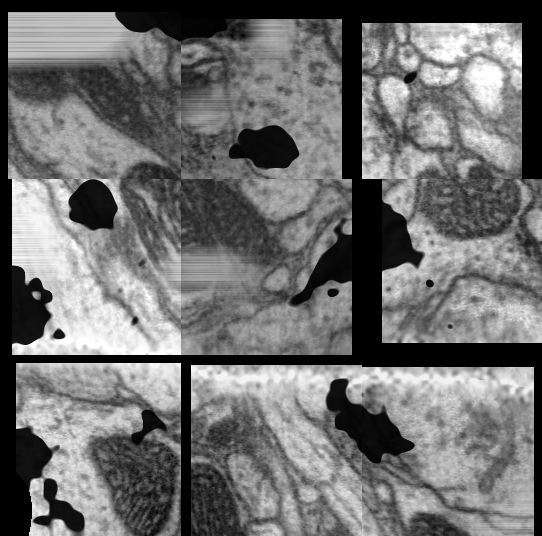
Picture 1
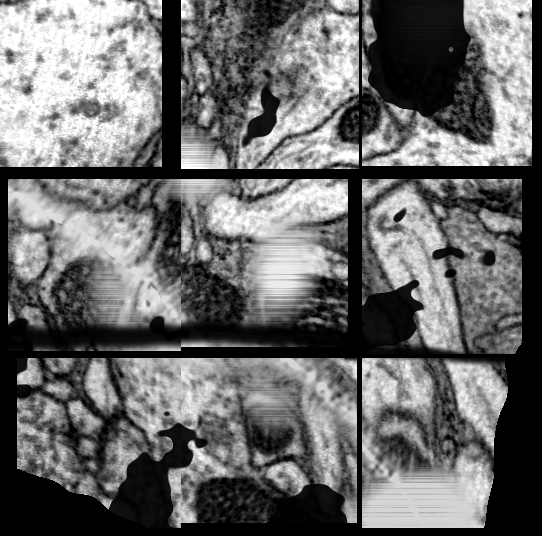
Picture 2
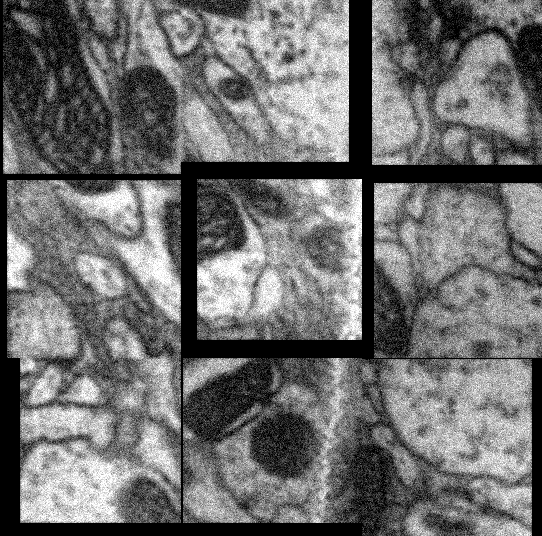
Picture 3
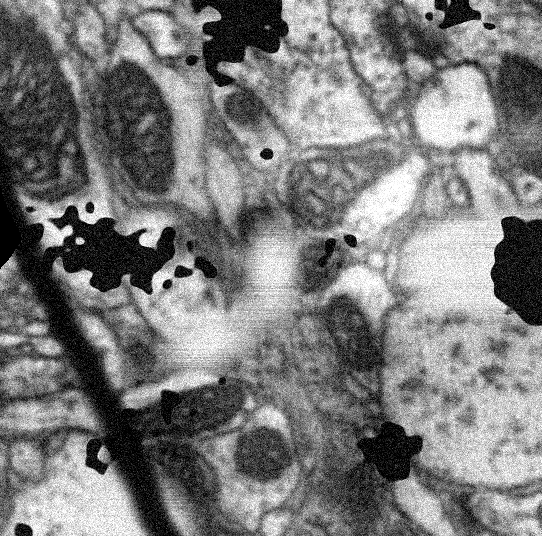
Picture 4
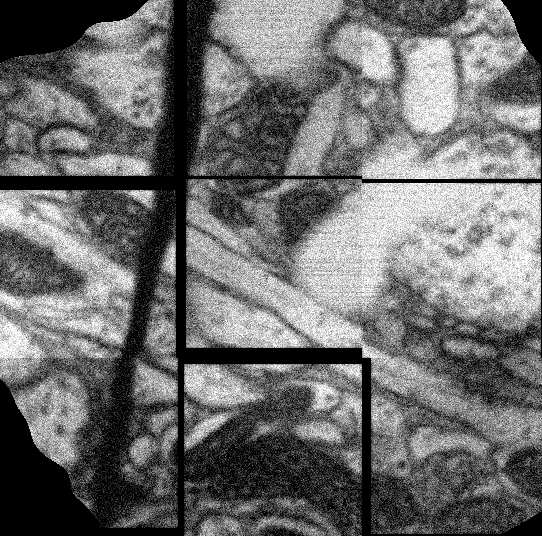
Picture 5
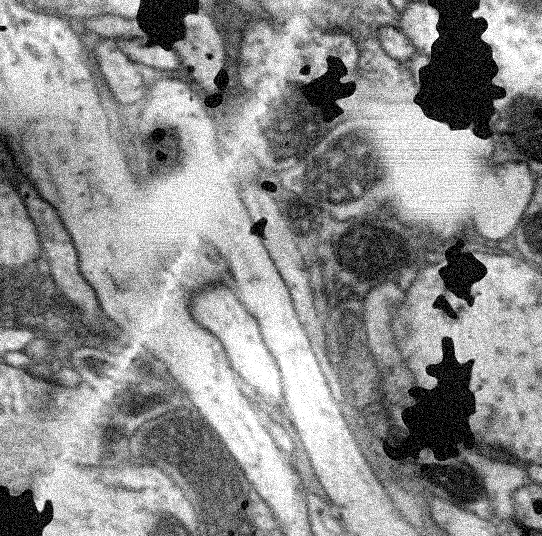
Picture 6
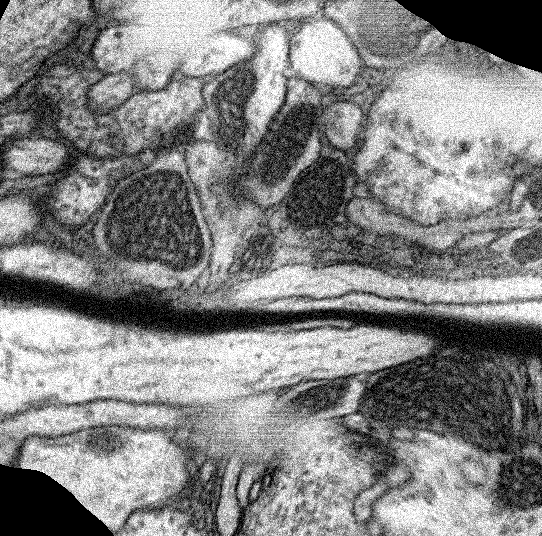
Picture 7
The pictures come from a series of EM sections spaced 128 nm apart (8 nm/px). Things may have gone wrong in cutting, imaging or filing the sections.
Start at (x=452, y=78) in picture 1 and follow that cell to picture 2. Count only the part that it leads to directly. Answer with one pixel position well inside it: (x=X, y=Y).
(x=61, y=389)

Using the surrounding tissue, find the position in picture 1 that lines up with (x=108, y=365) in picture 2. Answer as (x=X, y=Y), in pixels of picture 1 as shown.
(x=385, y=113)

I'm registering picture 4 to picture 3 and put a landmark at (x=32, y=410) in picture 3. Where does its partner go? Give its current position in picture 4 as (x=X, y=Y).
(x=49, y=396)

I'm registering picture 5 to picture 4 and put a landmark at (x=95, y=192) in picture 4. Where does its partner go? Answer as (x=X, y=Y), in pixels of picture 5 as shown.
(x=123, y=282)

